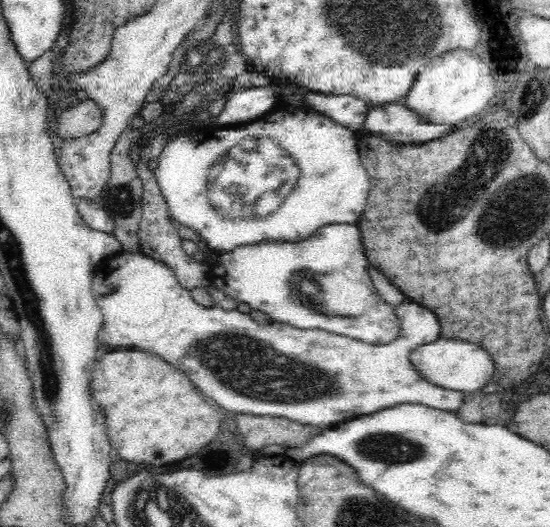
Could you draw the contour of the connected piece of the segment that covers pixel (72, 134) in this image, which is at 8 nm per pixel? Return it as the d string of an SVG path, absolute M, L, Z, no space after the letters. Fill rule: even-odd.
M84 98L56 119L56 132L60 138L75 139L96 132L103 123L103 110L92 99Z

